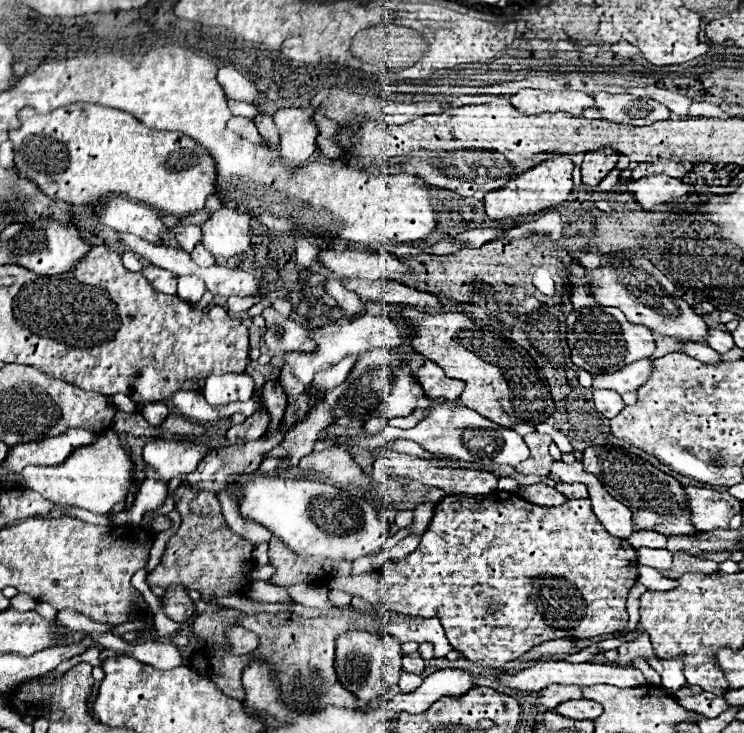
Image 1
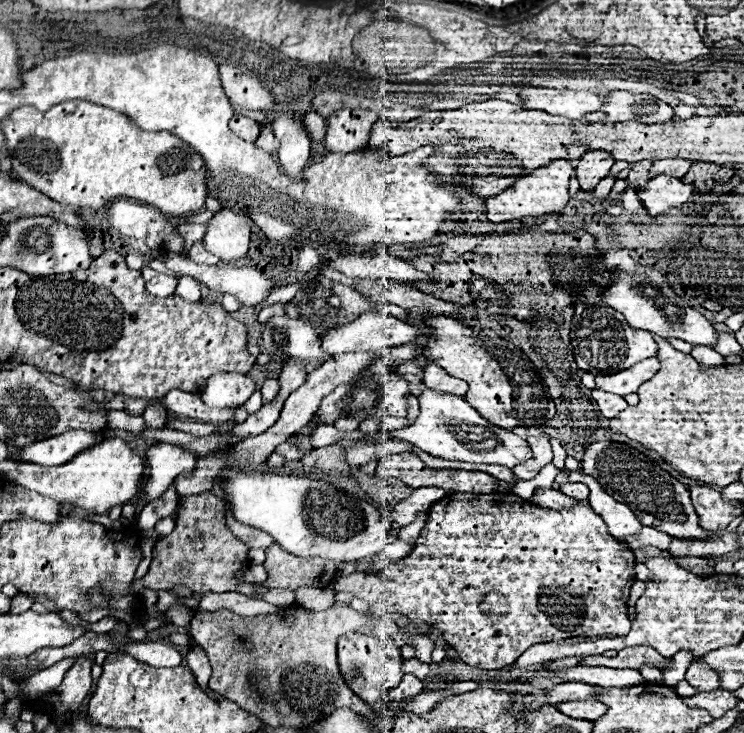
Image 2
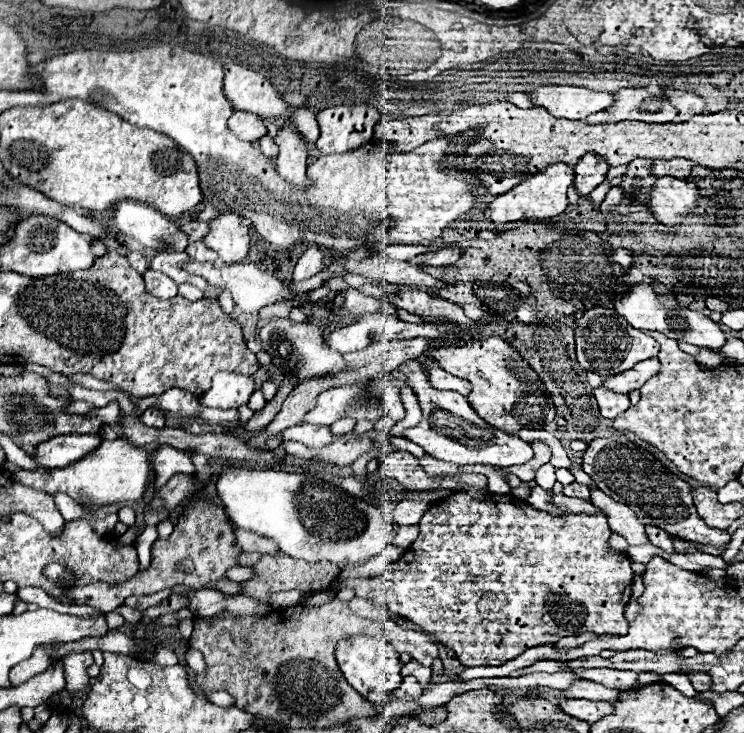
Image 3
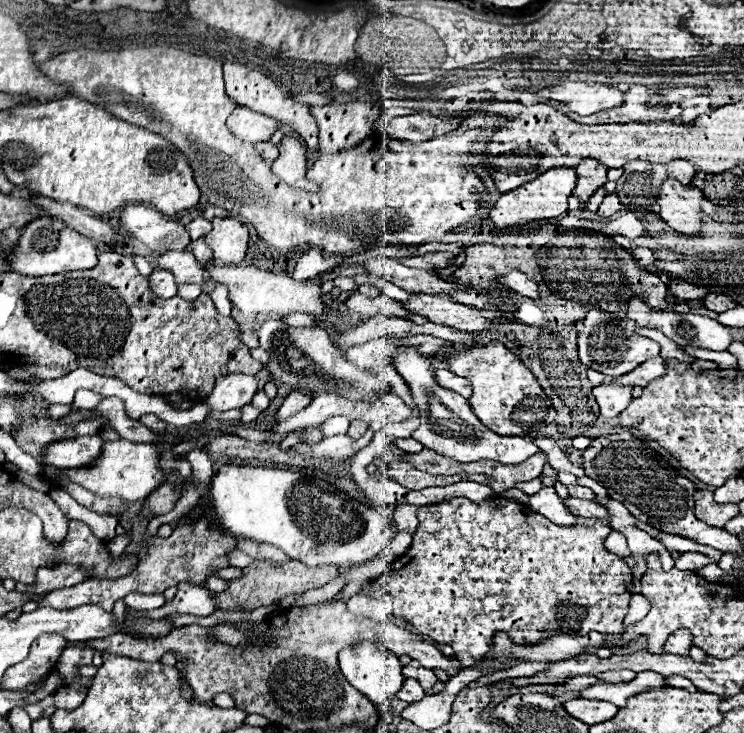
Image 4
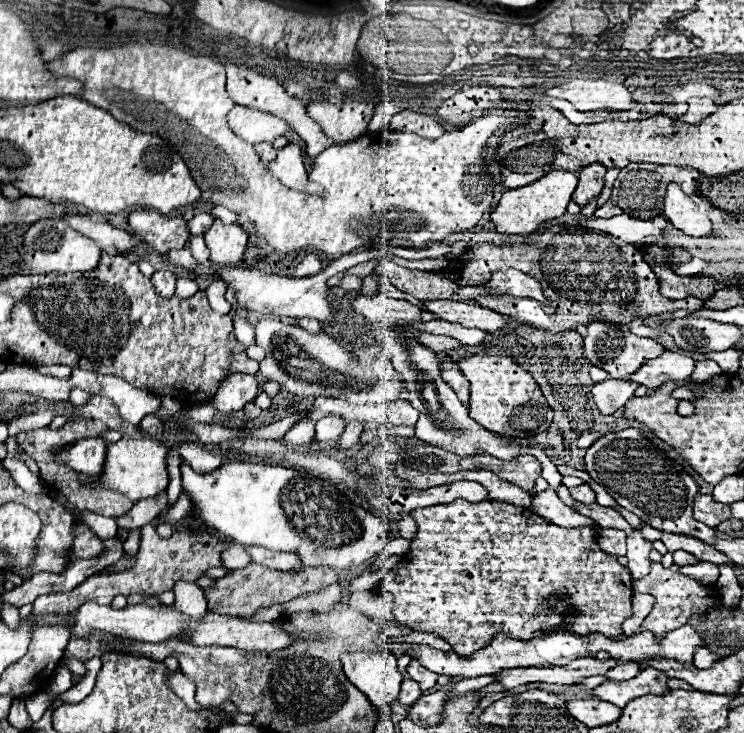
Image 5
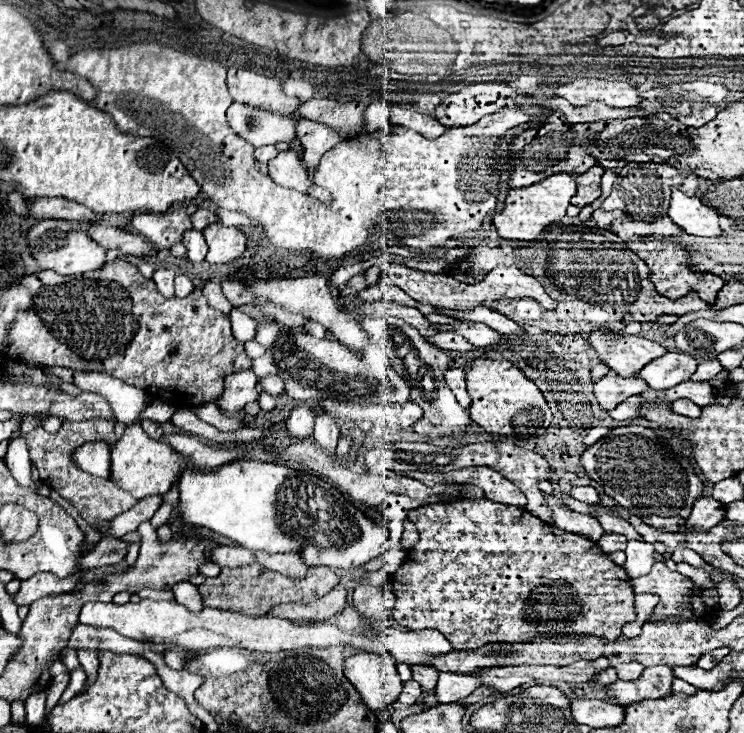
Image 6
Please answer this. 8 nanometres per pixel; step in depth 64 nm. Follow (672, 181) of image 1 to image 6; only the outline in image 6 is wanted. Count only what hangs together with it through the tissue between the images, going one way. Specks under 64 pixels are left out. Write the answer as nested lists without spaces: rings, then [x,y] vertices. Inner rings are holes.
[[[672,188],[668,216],[686,234],[704,236],[704,238],[722,236],[722,230],[718,226],[718,212],[702,204],[700,198],[682,194],[678,188]]]

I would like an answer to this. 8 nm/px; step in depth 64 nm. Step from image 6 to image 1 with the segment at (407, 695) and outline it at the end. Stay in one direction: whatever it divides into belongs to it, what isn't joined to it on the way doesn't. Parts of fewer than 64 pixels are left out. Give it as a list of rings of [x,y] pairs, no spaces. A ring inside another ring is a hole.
[[[404,672],[404,674],[400,676],[398,684],[394,684],[394,686],[386,692],[386,700],[390,700],[390,698],[396,696],[396,694],[408,694],[408,692],[416,690],[420,684],[422,684],[422,678],[420,678],[420,676],[414,676],[414,674]]]

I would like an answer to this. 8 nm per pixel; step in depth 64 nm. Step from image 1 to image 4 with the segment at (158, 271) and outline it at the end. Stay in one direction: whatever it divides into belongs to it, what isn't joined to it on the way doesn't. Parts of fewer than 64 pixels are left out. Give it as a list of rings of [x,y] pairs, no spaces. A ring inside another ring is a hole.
[[[154,270],[150,276],[148,276],[148,286],[152,288],[152,292],[158,296],[158,298],[172,298],[178,290],[176,282],[174,282],[174,276],[166,270]]]

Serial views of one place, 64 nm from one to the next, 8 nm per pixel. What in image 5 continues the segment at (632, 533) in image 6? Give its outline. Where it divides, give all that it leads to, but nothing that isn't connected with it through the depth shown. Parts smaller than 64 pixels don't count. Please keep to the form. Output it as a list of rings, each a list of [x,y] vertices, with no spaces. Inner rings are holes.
[[[576,502],[574,504],[574,510],[578,512],[578,514],[582,514],[582,516],[588,516],[588,518],[592,518],[600,528],[614,528],[614,530],[624,530],[624,532],[634,532],[634,528],[622,518],[622,516],[618,516],[618,512],[616,510],[612,510],[612,508],[608,508],[608,506],[600,506],[600,504],[580,504],[580,502]]]

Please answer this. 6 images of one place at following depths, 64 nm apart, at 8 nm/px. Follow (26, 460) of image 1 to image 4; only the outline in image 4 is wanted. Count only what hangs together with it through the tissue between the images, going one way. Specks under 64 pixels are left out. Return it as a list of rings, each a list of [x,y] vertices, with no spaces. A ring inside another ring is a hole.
[[[76,436],[74,440],[58,440],[44,448],[44,464],[56,468],[80,468],[92,464],[104,440],[100,436]]]

